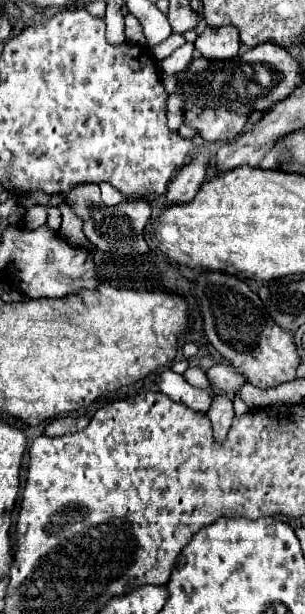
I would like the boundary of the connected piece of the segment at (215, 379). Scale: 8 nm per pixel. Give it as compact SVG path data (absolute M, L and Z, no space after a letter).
M215 364L207 372L207 380L215 392L235 392L241 384L245 384L243 374L239 374L231 364Z

